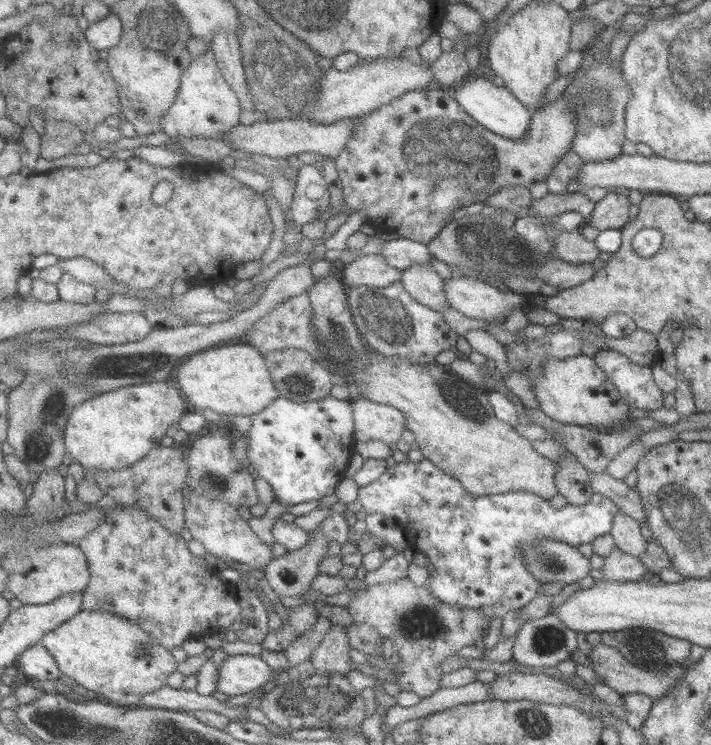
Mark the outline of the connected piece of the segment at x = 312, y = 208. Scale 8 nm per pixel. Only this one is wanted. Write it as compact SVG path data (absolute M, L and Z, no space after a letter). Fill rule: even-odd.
M307 165L298 172L297 188L286 220L294 226L309 224L330 207L330 190L321 169Z

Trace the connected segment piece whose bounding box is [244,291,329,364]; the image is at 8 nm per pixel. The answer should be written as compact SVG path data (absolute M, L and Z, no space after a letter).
M305 291L303 294L281 301L281 304L278 304L269 314L260 318L256 325L246 332L244 338L265 356L276 350L300 348L309 352L319 363L323 364L323 354L329 353L324 353L324 346L320 343L318 330L314 323L315 318L310 291Z

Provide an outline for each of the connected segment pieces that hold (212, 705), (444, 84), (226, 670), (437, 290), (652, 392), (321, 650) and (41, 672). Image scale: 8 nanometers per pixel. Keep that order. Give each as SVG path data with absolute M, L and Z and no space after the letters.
M168 684L155 692L144 694L139 706L187 712L211 710L231 721L248 720L248 715L244 717L243 714L246 710L241 705L229 705L227 701L217 700L212 695L203 696L196 689L178 689Z
M457 45L451 51L445 51L433 62L432 69L438 78L440 88L447 89L448 86L459 86L468 74L462 47Z
M239 654L238 656L227 657L220 665L219 680L217 681L217 690L226 695L239 696L239 694L247 694L251 690L263 687L263 684L271 685L271 665L263 660L261 655Z
M429 263L411 265L402 271L401 281L413 298L425 303L425 306L433 307L434 311L451 307L445 294L445 280Z
M599 349L594 362L607 375L619 397L629 407L648 412L663 407L665 394L654 384L649 365L637 365L609 349Z
M334 622L324 635L321 644L313 650L304 664L310 673L322 675L324 672L349 674L358 670L358 665L351 660L349 630L340 623Z
M42 643L31 646L24 654L21 654L18 662L24 676L35 677L42 681L55 681L63 676L57 659Z

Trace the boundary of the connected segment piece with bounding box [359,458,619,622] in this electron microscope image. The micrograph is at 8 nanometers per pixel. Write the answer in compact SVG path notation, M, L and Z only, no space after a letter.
M429 459L419 462L404 461L388 468L379 480L369 486L360 487L359 501L367 514L385 514L396 518L403 527L410 548L414 552L428 557L433 568L426 582L430 591L447 604L456 604L461 608L478 610L486 621L494 616L502 617L510 610L521 609L535 598L542 587L526 568L520 555L520 544L531 544L546 538L556 540L569 546L590 543L610 531L613 515L619 509L603 496L593 493L590 500L579 506L563 506L559 510L549 506L548 499L539 498L537 494L519 490L491 496L477 496L465 491L463 483L453 475L447 474Z

